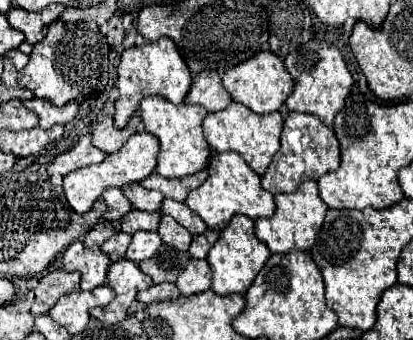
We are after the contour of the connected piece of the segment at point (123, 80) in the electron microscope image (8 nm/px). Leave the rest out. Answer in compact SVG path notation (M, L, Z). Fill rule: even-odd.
M163 37L153 43L145 43L141 47L131 47L121 53L119 65L119 79L117 79L119 99L115 101L115 125L125 127L129 117L139 109L139 103L147 95L161 95L171 103L179 105L185 101L187 91L191 89L191 71L183 61L181 53L177 51L175 41Z

